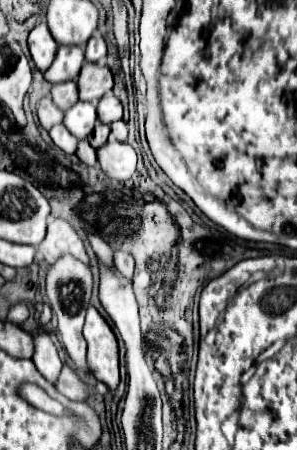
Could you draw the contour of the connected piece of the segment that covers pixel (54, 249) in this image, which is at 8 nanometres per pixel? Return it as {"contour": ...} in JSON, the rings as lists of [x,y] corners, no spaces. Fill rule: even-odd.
{"contour":[[[53,219],[47,225],[47,237],[39,245],[39,251],[41,251],[43,259],[47,261],[47,265],[53,265],[65,253],[69,253],[75,259],[89,265],[89,257],[87,257],[81,237],[65,219]]]}

